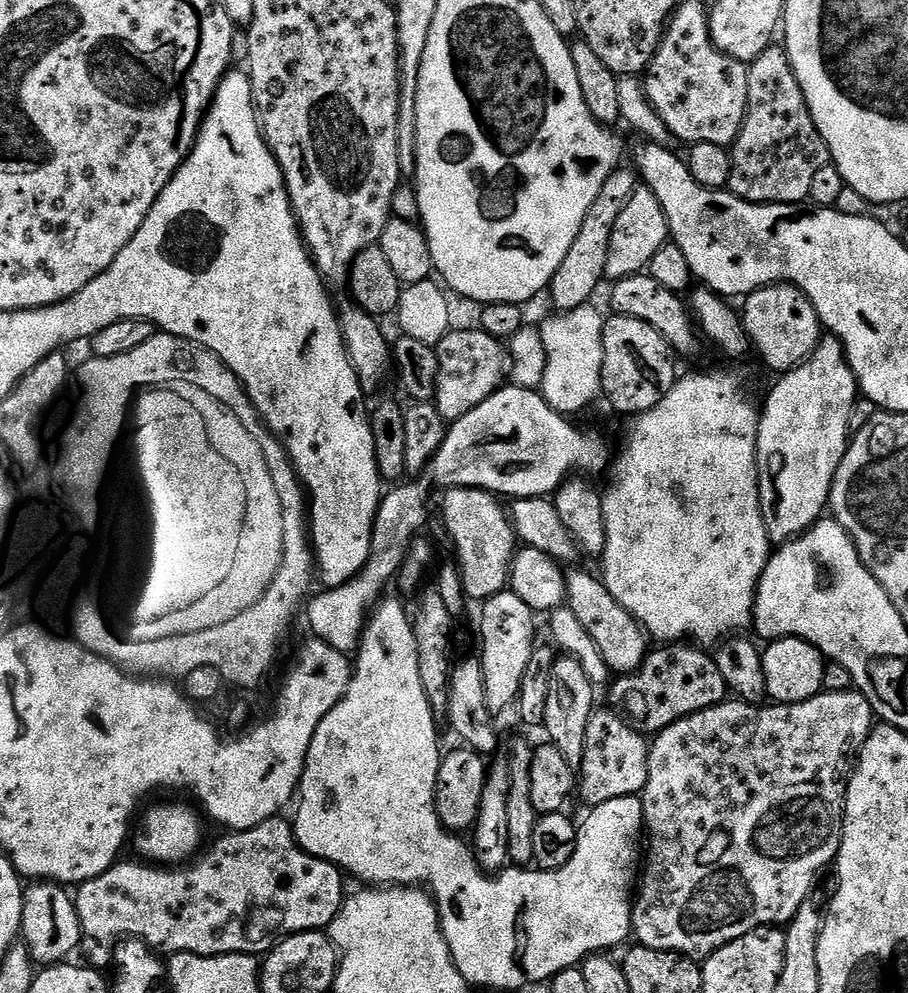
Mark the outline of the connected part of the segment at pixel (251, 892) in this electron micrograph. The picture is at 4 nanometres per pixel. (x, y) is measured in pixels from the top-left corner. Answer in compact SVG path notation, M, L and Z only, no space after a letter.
M284 818L267 820L245 832L224 834L221 840L216 840L209 846L208 852L203 852L201 851L195 859L183 866L157 866L155 863L141 862L139 859L136 859L137 861L121 859L102 874L98 874L92 880L87 880L85 884L79 885L75 889L74 899L78 922L80 923L79 951L84 952L85 958L88 959L85 961L97 970L104 970L107 964L109 967L113 963L116 945L125 938L141 940L143 944L147 944L149 948L160 954L165 954L164 952L168 952L167 954L189 952L199 956L229 956L235 952L264 954L271 949L277 938L293 936L295 932L318 932L327 929L334 917L340 913L340 908L346 899L346 891L344 892L345 877L342 875L341 869L330 862L319 860L317 856L312 856L309 852L303 852L294 839L293 825L289 821L287 824Z

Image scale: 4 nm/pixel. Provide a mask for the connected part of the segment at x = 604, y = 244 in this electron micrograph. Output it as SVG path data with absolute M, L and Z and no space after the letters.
M621 166L602 182L602 190L598 190L598 198L594 198L594 206L586 210L586 218L582 218L582 230L578 230L578 238L574 238L574 246L562 258L562 266L554 270L554 278L549 282L546 296L552 299L556 312L569 312L578 306L589 303L592 295L606 280L606 254L610 254L610 234L614 234L614 226L622 210L626 210L626 202L638 187L638 176L627 166Z

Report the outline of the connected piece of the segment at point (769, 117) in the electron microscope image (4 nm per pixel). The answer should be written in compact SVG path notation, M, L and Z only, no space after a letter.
M783 47L767 48L748 64L748 109L736 141L730 145L732 165L727 191L751 204L803 205L817 170L830 163L828 147L808 109L802 86Z

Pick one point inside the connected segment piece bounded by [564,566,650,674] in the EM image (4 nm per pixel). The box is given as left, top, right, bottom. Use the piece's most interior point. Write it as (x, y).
(622, 642)

